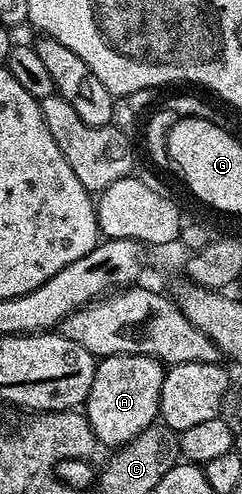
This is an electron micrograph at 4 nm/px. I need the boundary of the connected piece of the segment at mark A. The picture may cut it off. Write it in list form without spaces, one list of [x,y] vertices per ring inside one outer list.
[[[116,353],[114,357],[98,360],[91,391],[83,406],[85,418],[98,442],[132,441],[158,420],[165,371],[162,362],[153,357],[142,357],[139,353]]]

